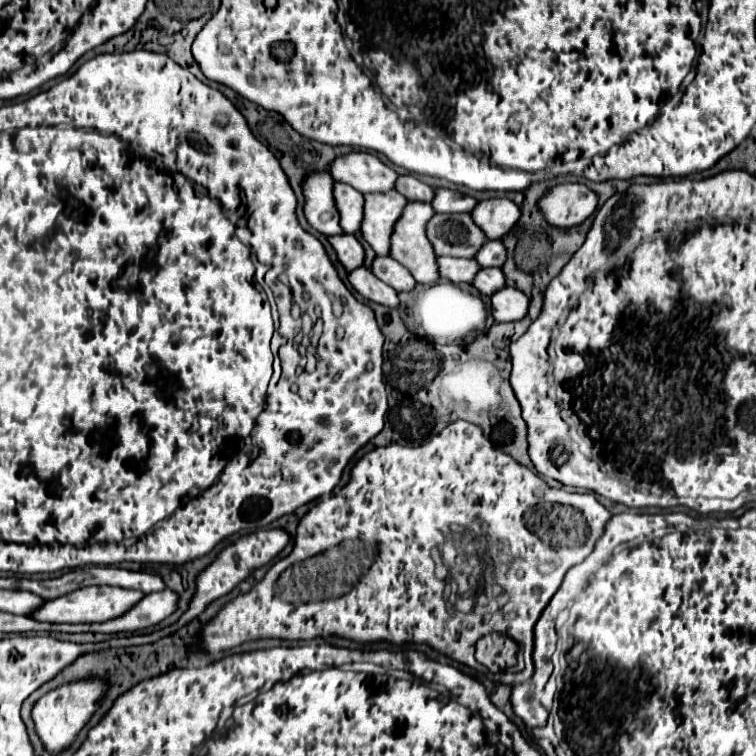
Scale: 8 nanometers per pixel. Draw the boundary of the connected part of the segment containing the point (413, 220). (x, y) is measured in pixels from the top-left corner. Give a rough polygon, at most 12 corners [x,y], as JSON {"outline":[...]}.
{"outline":[[412,204],[392,232],[392,258],[418,284],[440,280],[426,236],[432,204]]}

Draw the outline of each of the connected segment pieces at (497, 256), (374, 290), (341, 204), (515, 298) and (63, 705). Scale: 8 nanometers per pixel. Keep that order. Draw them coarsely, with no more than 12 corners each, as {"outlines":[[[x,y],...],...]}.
{"outlines":[[[488,240],[476,254],[482,268],[502,268],[506,248],[500,240]],[[358,268],[350,284],[376,304],[398,308],[398,292],[368,268]],[[334,184],[340,226],[362,228],[364,196],[348,184]],[[518,288],[492,296],[496,322],[516,322],[528,314],[530,298]],[[104,680],[70,682],[34,706],[50,752],[74,742],[94,714]]]}

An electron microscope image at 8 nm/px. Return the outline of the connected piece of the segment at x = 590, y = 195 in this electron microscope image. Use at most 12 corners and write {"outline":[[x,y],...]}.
{"outline":[[560,184],[540,200],[550,224],[570,228],[594,214],[598,194]]}

